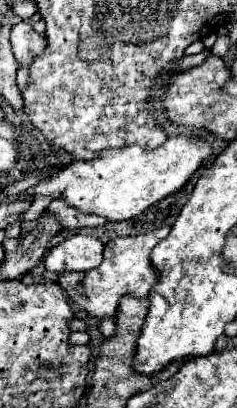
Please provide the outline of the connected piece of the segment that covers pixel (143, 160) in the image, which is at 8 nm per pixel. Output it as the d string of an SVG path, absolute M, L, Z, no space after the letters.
M172 137L154 151L132 145L104 153L100 159L74 163L50 179L34 185L28 191L28 197L56 195L62 197L66 205L82 213L100 215L108 221L128 221L138 217L150 205L176 193L210 155L212 147L196 137Z

